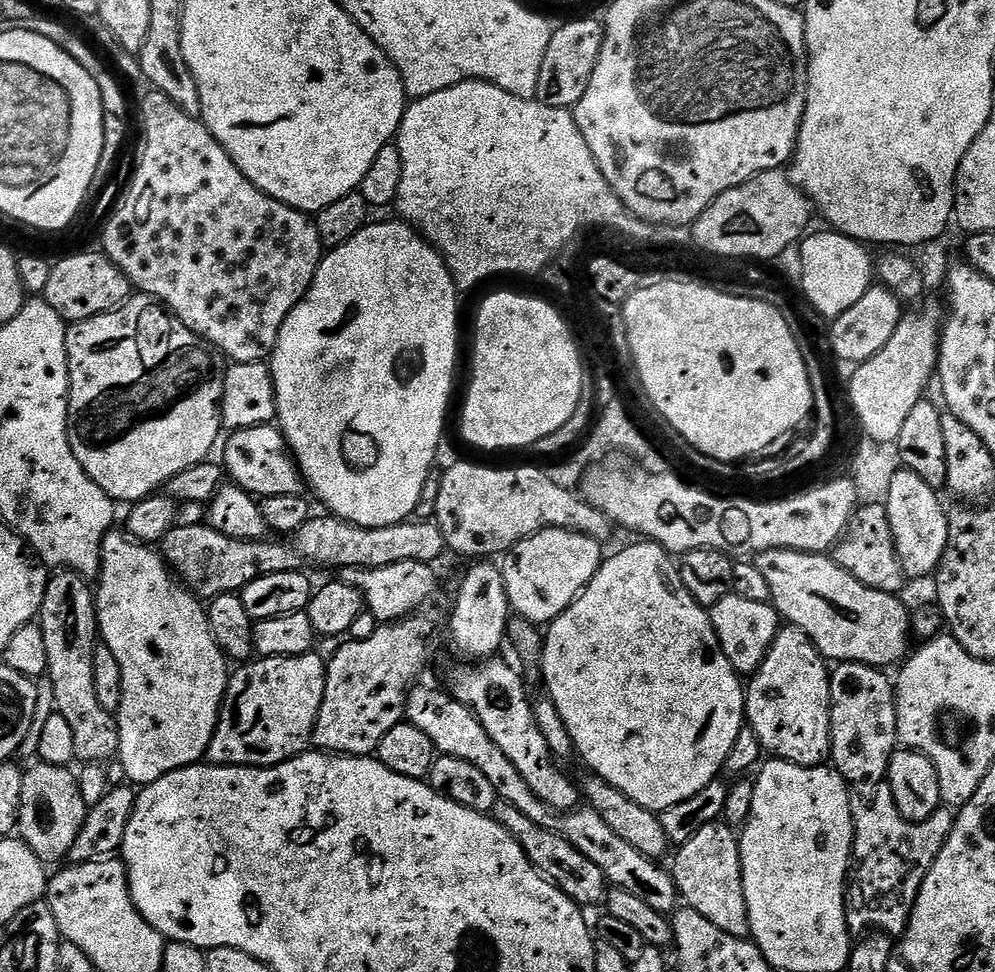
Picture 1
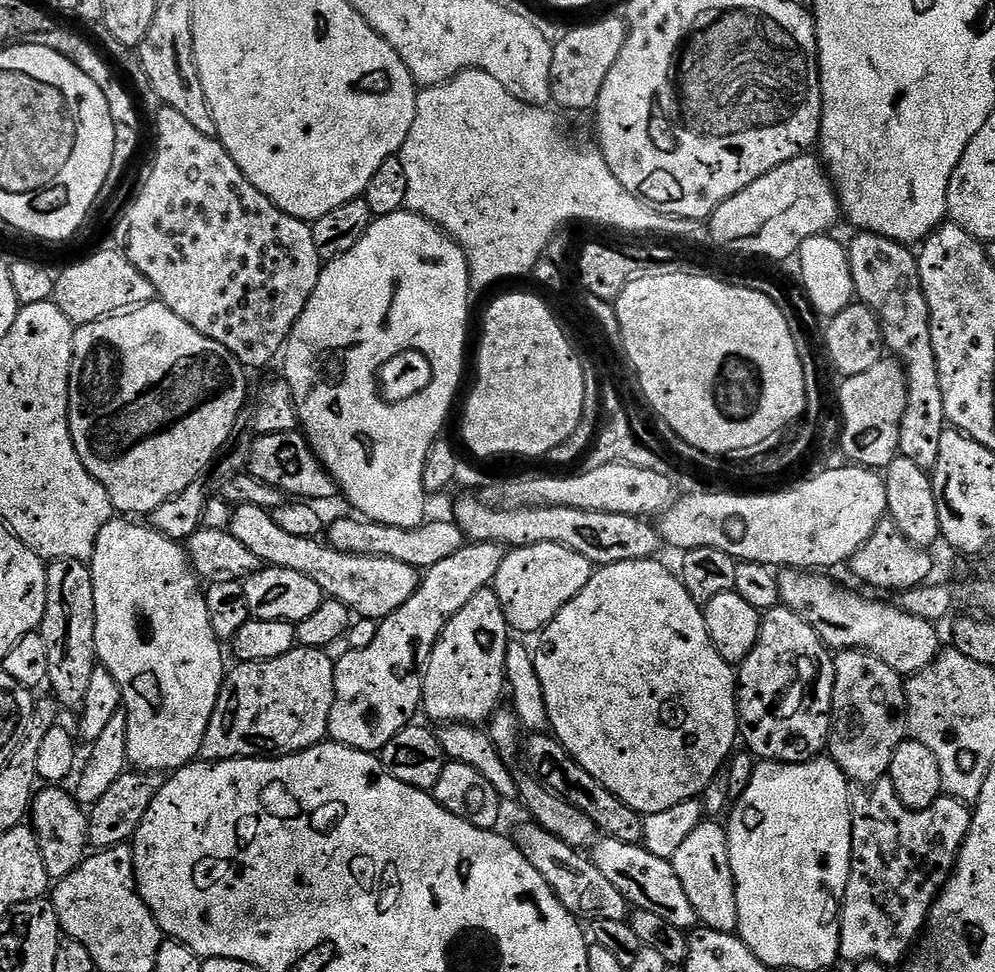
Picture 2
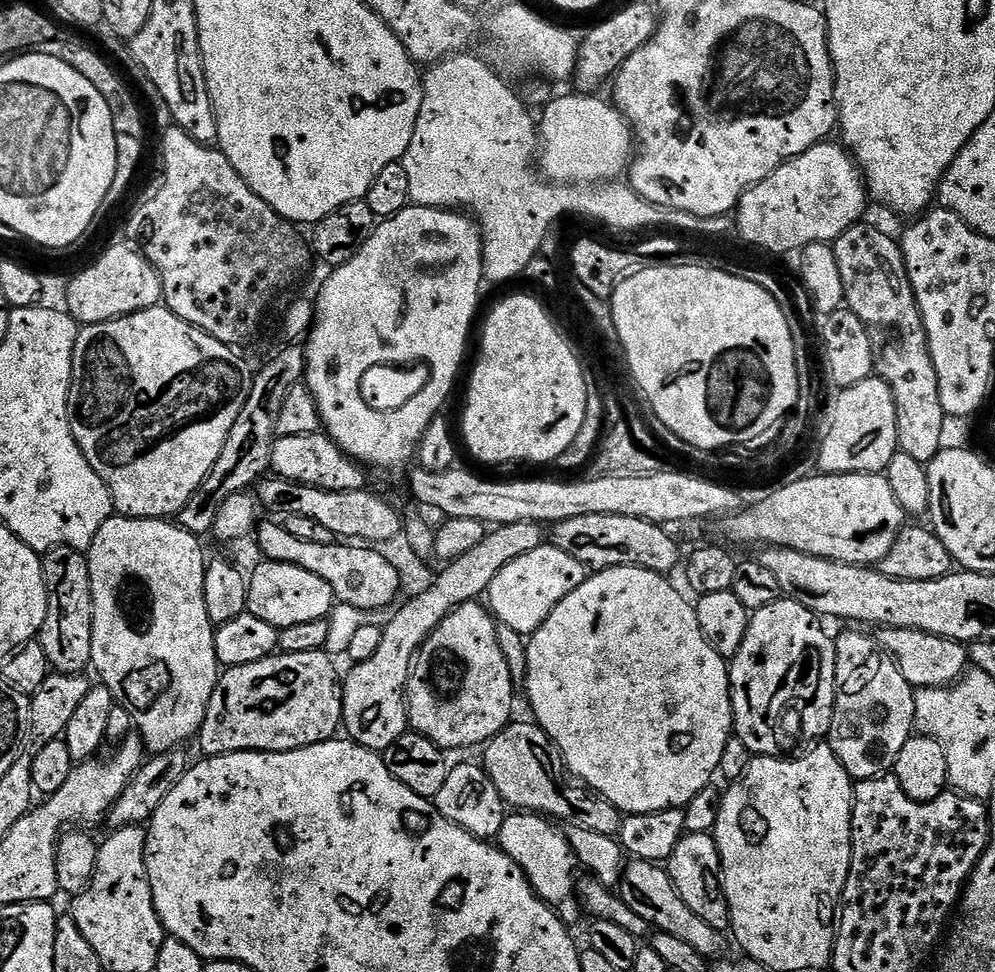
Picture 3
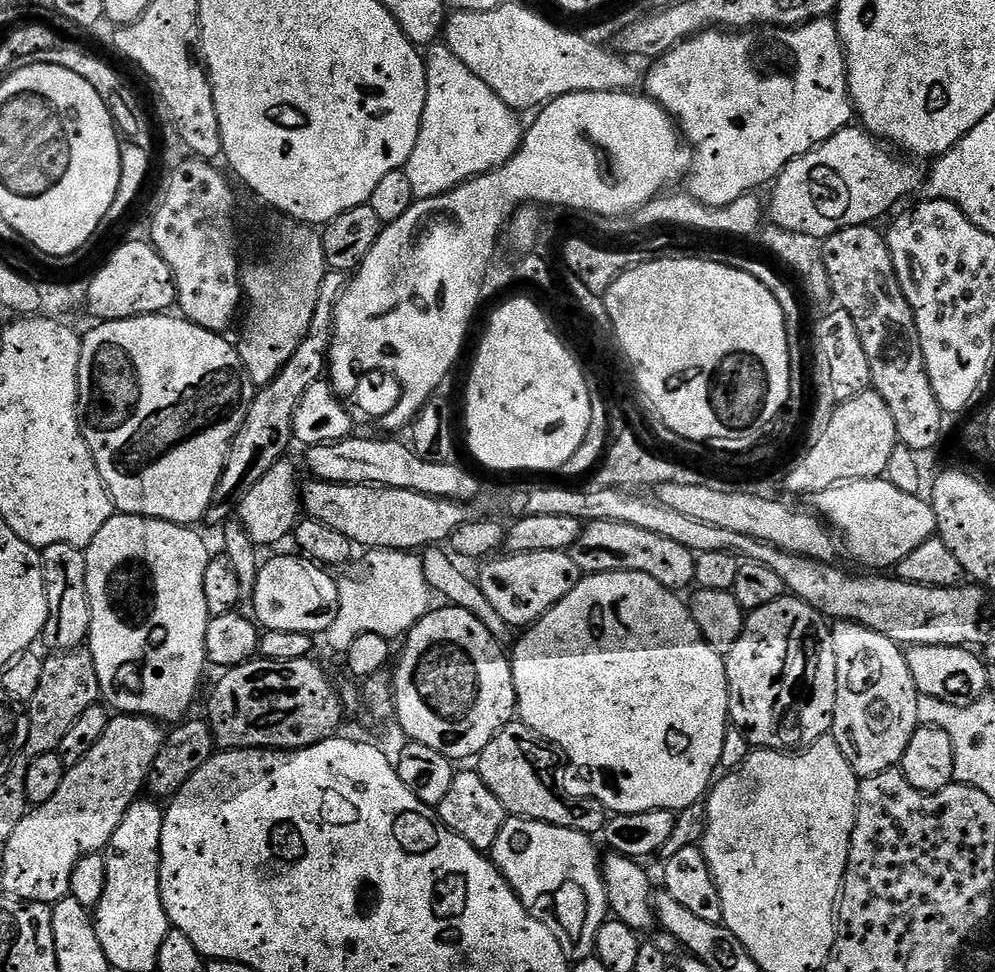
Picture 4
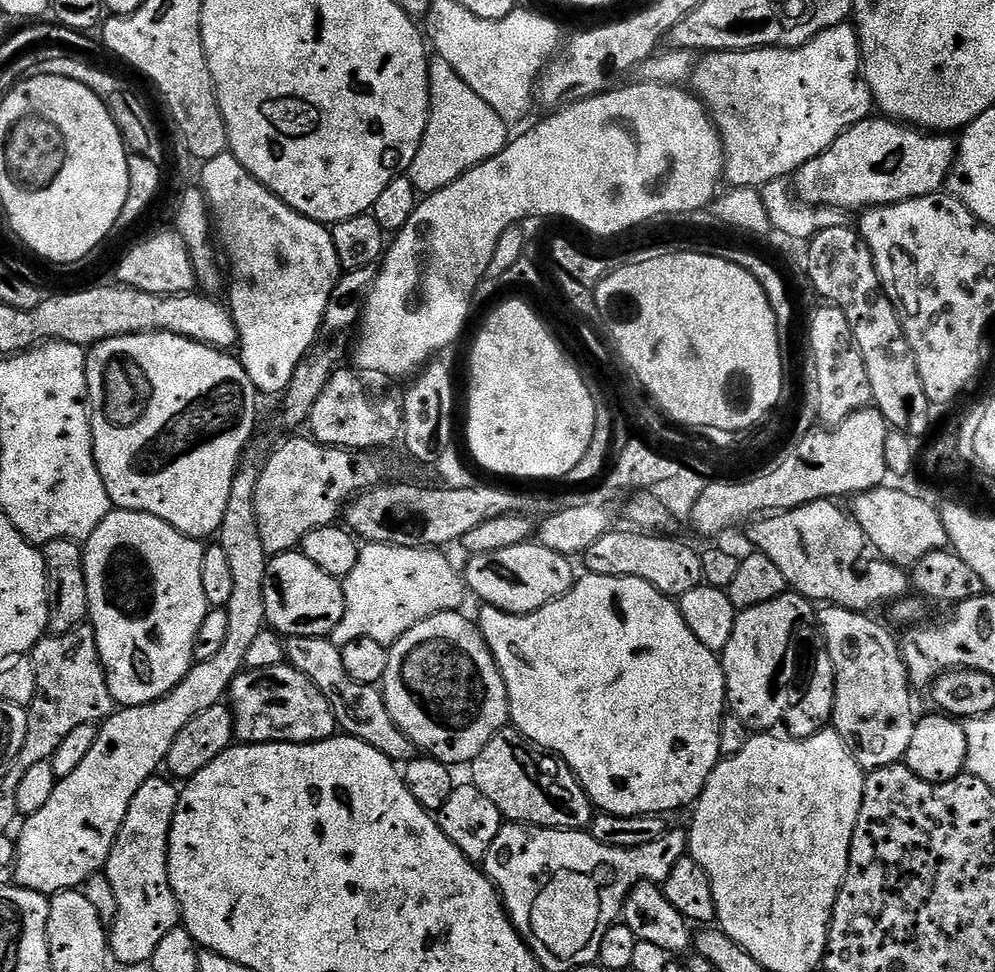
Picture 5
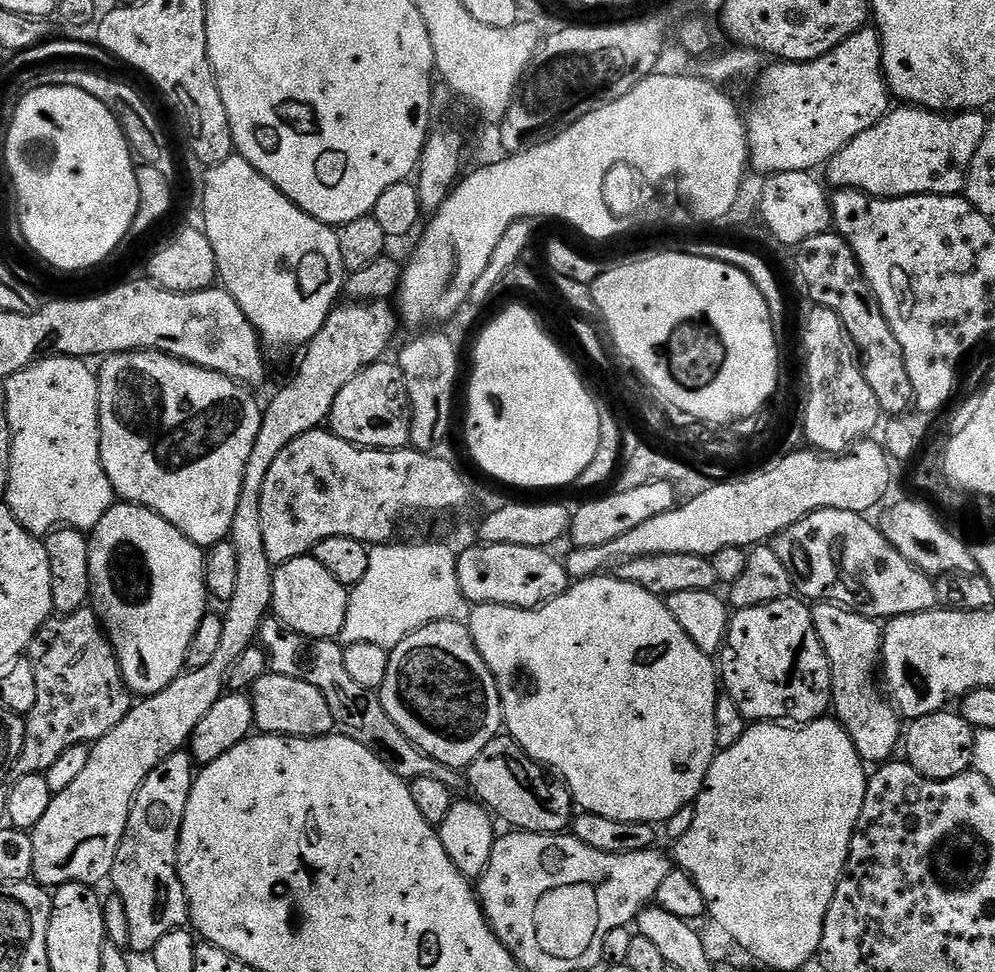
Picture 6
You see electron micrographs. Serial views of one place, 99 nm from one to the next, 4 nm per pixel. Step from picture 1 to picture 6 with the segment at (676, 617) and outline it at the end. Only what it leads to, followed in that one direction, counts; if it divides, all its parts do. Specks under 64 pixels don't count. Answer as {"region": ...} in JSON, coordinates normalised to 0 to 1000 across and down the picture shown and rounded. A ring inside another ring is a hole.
{"region":[[[604,591],[591,597],[578,598],[564,613],[541,626],[514,626],[508,621],[477,622],[468,641],[476,656],[476,665],[480,665],[480,673],[484,673],[488,685],[494,690],[494,697],[498,699],[503,711],[503,729],[507,731],[505,745],[510,756],[520,761],[524,772],[540,786],[556,795],[564,794],[559,796],[570,807],[580,832],[613,842],[617,846],[663,850],[677,842],[681,833],[692,830],[703,819],[722,773],[718,755],[722,687],[713,672],[697,665],[689,648],[681,644],[681,636],[673,632],[670,620],[664,614],[653,611],[653,607],[637,599],[629,599],[615,591]]]}

